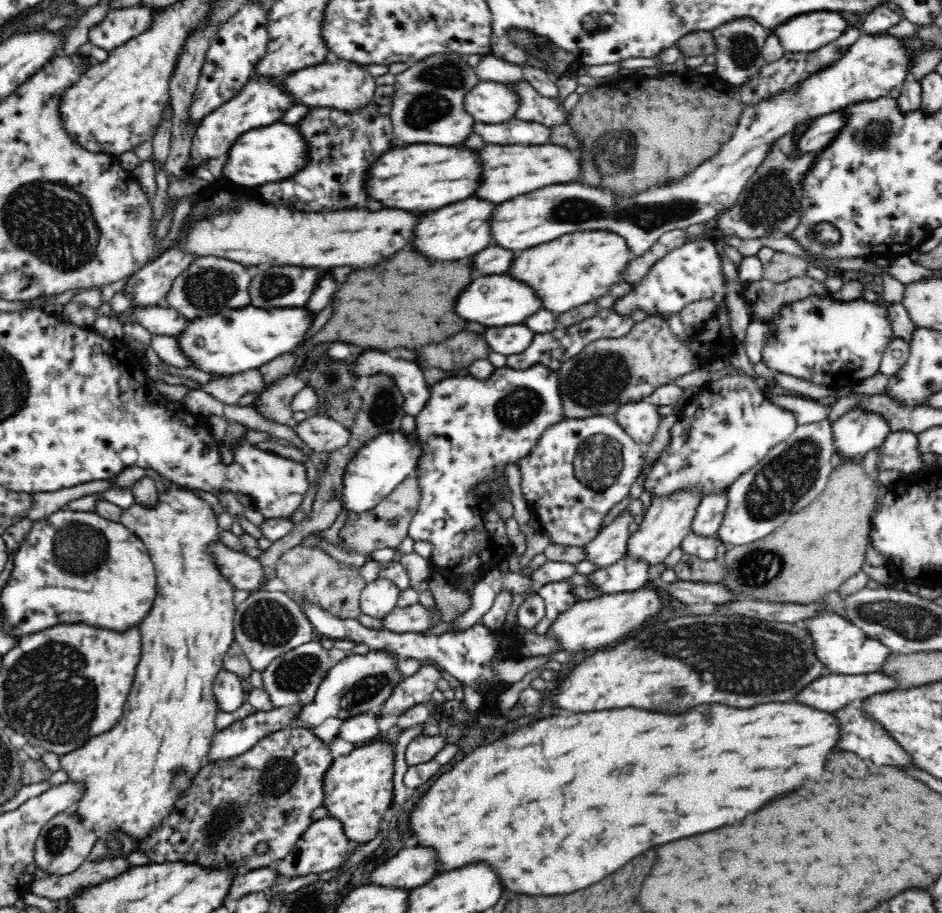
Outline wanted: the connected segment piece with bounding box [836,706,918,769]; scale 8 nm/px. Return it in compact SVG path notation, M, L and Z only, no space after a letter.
M846 706L836 712L840 724L842 724L842 738L840 738L840 748L848 752L856 752L860 758L870 758L878 766L890 766L896 768L918 769L913 764L912 757L906 753L900 744L896 743L894 737L884 728L884 725L876 722L868 716L864 716L862 706Z

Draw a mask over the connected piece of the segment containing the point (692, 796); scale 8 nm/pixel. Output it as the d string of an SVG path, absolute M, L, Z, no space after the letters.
M768 702L768 704L758 704L754 708L728 708L722 704L700 704L696 708L690 708L684 714L658 714L658 712L644 712L636 708L624 708L616 712L580 712L568 718L564 716L544 718L532 726L516 730L514 734L494 744L480 746L468 758L458 762L450 772L442 774L434 782L434 786L424 794L424 798L416 804L410 824L412 824L414 834L418 836L418 842L438 852L442 870L454 870L458 866L486 860L488 864L492 864L492 868L496 868L496 872L500 874L508 890L516 890L520 894L530 894L530 896L570 894L600 882L604 876L616 872L628 860L632 860L634 856L638 856L650 846L666 844L672 840L680 840L686 836L702 834L702 832L732 824L752 812L758 812L762 806L766 806L774 798L780 798L792 792L804 780L818 778L822 774L822 768L824 768L824 762L830 750L838 744L838 738L840 738L840 724L834 714L816 710L804 704L796 704L796 702L780 702L780 704Z

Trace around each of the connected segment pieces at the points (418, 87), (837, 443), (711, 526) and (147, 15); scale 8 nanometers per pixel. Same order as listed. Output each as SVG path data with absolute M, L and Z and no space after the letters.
M457 52L432 54L389 79L394 87L390 123L401 145L460 144L472 134L476 120L466 112L464 97L481 80L467 60L468 55Z
M860 406L832 422L832 430L833 445L841 458L860 460L868 450L883 445L891 433L889 420L875 410Z
M726 486L720 492L710 492L702 497L692 521L692 531L700 536L717 534L728 506L728 489L729 487Z
M126 7L110 11L104 19L89 28L88 42L104 50L114 50L130 38L142 34L152 24L152 9Z

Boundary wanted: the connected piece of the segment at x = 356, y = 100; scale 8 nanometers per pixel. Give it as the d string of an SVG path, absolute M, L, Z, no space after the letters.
M332 56L322 64L294 71L285 79L285 88L293 96L296 104L310 107L326 107L353 113L372 101L376 85L380 80L368 72L365 65Z

